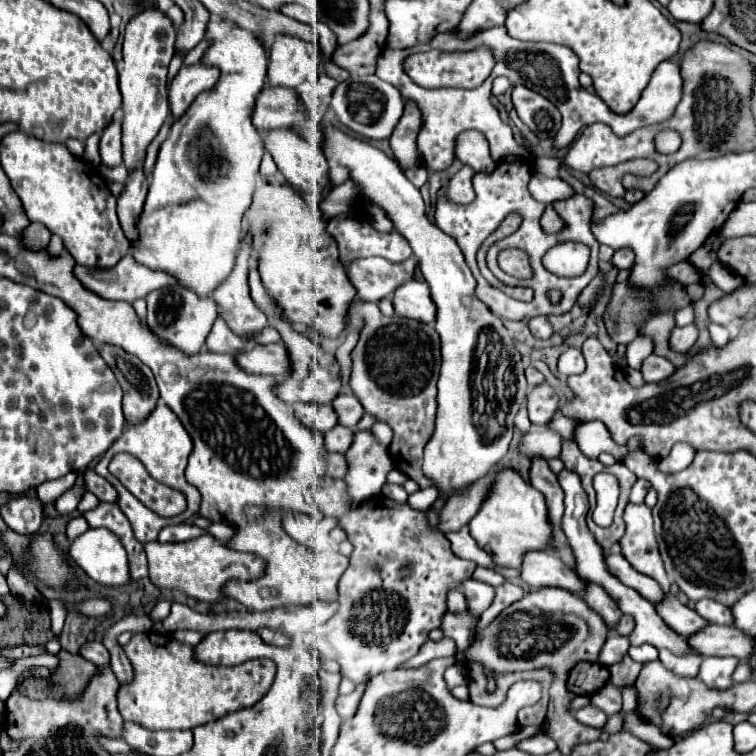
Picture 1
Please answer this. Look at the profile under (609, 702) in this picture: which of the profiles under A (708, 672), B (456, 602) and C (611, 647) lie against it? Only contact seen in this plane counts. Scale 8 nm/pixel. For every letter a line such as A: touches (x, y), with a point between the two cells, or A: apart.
A: apart
B: apart
C: apart

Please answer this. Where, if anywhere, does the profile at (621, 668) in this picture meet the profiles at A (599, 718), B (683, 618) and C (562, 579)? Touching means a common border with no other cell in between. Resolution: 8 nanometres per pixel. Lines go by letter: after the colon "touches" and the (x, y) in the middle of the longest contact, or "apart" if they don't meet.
A: apart
B: apart
C: apart

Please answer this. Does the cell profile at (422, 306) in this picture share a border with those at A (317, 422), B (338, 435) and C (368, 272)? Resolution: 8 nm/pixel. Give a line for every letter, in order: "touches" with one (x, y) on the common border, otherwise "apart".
A: apart
B: apart
C: touches (401, 285)

